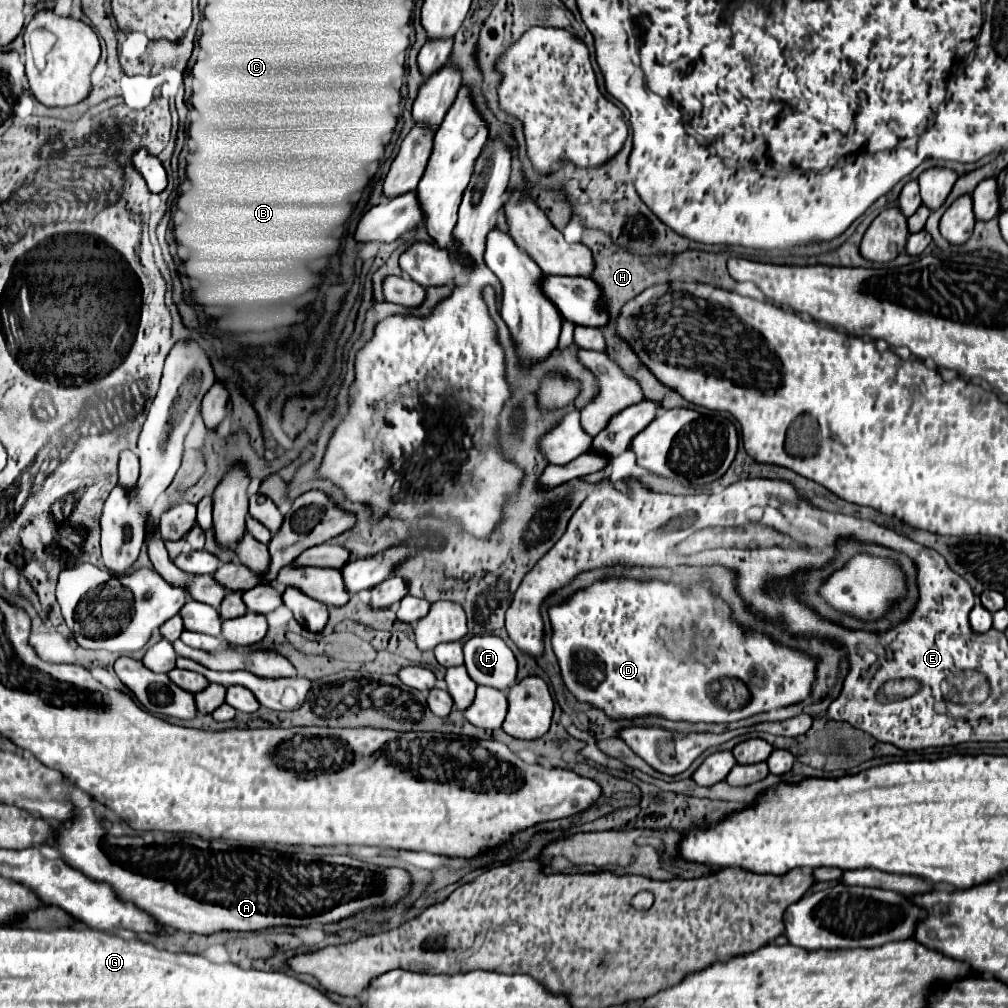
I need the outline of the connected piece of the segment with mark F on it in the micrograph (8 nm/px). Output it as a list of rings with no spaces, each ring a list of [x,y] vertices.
[[[472,636],[464,644],[464,664],[476,684],[504,690],[516,682],[516,658],[498,636]]]

